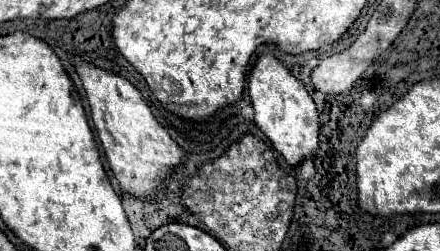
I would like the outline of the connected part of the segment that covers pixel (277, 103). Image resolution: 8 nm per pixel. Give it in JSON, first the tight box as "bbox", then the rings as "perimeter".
{"bbox":[249,53,319,167],"perimeter":[[[265,53],[249,77],[249,95],[255,109],[255,125],[265,133],[271,145],[281,153],[289,167],[297,167],[303,159],[313,159],[319,147],[317,107],[307,89],[291,75],[291,71]]]}

